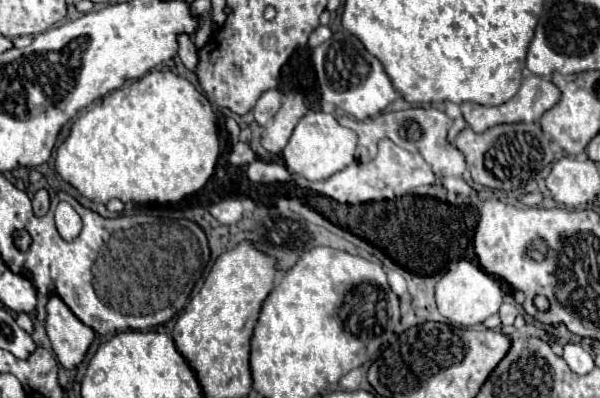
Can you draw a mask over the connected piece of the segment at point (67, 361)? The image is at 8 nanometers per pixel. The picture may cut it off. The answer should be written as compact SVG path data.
M50 293L46 301L46 333L58 361L66 369L74 369L82 363L94 339L94 331L84 325L54 293Z

